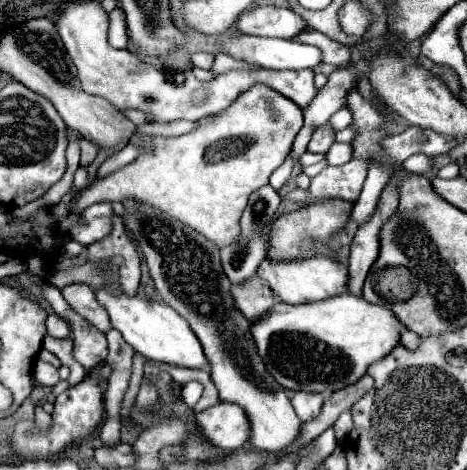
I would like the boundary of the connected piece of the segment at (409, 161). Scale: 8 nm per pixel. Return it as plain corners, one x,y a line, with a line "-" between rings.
414,154
410,158
406,158
402,162
402,168
408,172
416,172
416,174
424,174
432,168
432,158
426,154

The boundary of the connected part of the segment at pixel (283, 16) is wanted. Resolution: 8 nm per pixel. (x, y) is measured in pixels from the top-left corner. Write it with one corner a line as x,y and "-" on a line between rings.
256,6
238,16
234,28
242,34
252,36
272,36
272,38
292,38
306,30
306,22
296,16
290,8
276,6

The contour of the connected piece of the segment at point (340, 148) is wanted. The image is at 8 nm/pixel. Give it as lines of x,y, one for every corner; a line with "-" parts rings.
334,142
332,148
330,148
328,154
326,154
326,160
328,160
330,166
346,164
350,158
352,158
352,144
340,144
340,142

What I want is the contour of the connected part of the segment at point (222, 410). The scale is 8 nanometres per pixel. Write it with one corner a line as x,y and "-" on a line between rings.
220,402
196,414
196,426
214,448
222,450
240,448
250,436
250,424
244,410
228,402

